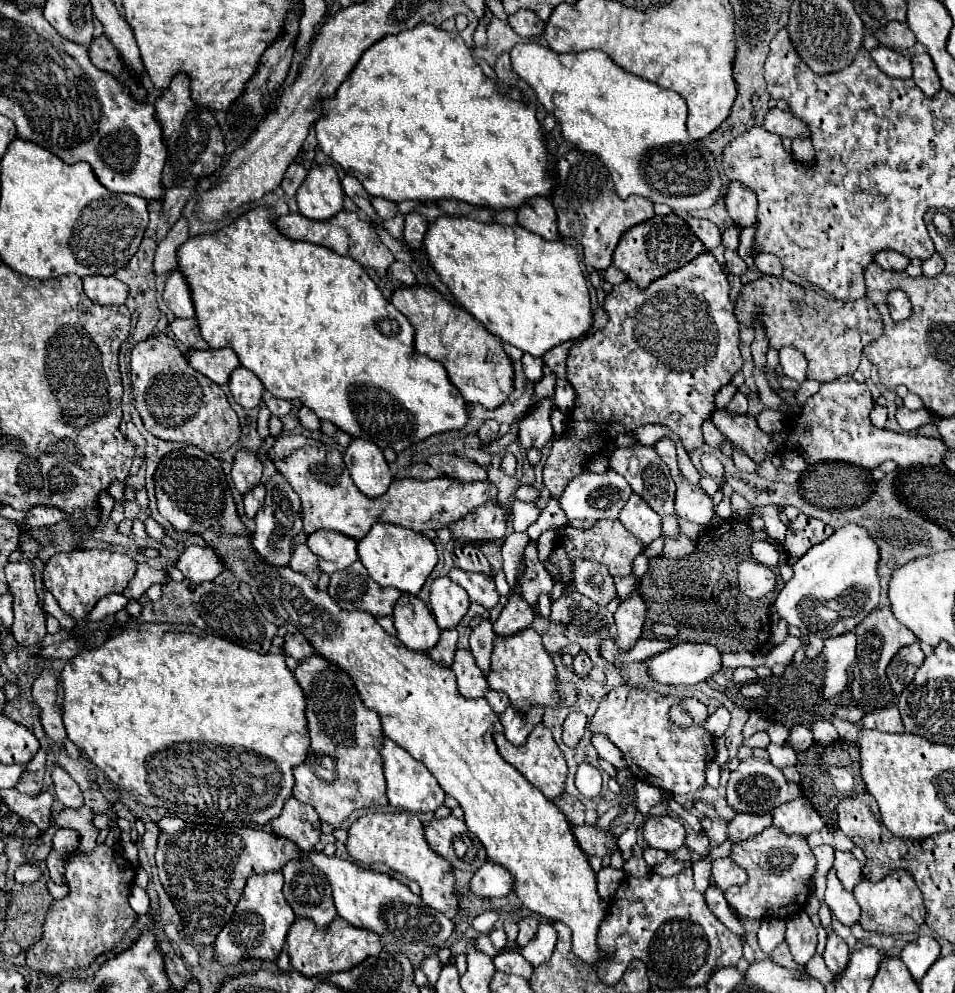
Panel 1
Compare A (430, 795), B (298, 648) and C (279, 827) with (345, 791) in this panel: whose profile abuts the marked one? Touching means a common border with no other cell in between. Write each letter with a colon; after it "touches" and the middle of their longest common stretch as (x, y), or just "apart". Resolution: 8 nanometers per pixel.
A: touches (383, 773)
B: touches (305, 657)
C: touches (310, 805)

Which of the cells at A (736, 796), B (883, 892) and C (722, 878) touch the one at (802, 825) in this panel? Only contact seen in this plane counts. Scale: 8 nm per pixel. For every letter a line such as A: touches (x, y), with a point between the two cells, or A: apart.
A: touches (784, 802)
B: apart
C: apart

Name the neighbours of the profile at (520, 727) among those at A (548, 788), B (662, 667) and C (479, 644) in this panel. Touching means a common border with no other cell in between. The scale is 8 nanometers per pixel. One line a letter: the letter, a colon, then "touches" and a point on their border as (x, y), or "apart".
A: touches (524, 740)
B: apart
C: apart

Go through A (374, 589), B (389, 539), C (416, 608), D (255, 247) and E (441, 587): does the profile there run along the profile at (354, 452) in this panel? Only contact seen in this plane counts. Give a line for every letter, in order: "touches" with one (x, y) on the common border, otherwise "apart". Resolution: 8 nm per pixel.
A: apart
B: apart
C: apart
D: touches (369, 441)
E: apart

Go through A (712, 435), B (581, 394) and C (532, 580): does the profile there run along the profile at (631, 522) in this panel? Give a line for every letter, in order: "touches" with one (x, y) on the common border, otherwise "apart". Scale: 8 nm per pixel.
A: apart
B: apart
C: apart

